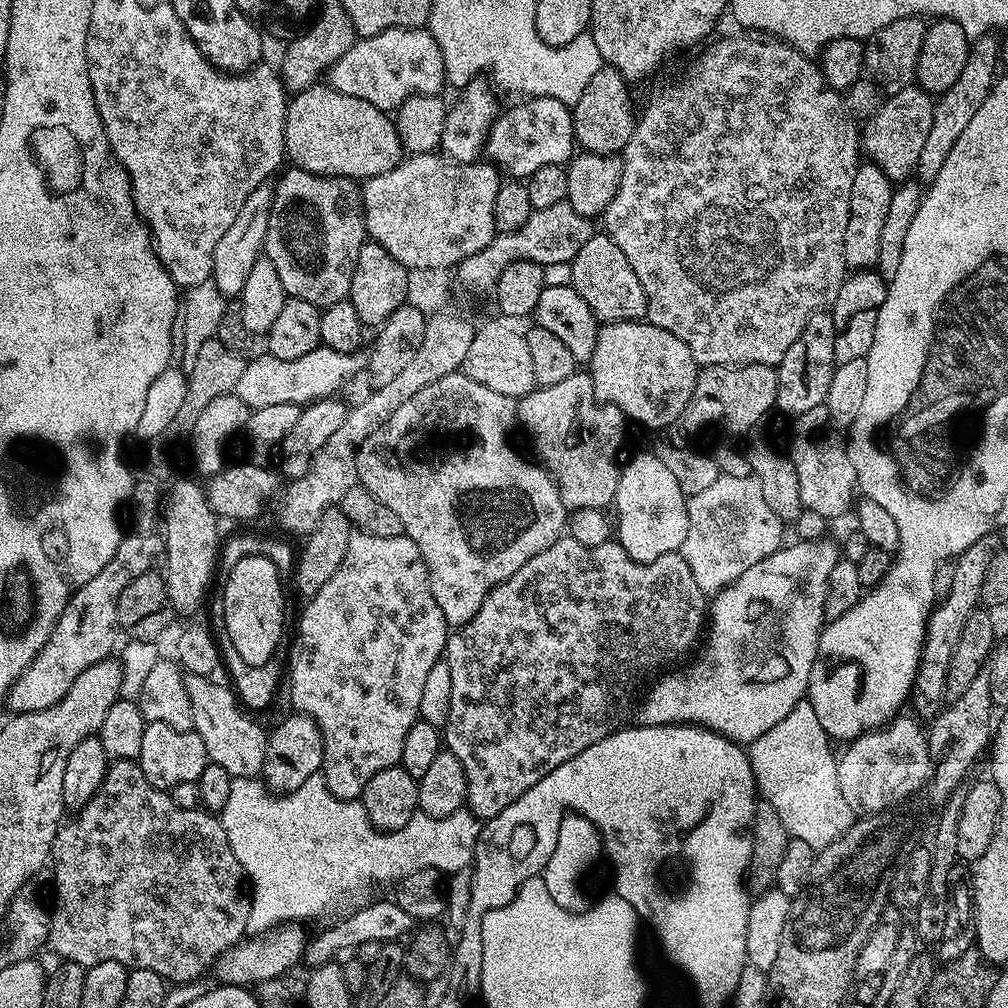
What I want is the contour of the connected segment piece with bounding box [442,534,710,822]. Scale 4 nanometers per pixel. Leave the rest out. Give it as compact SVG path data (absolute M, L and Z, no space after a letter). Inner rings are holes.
M561 535L560 539L546 546L542 554L534 554L534 558L530 558L530 562L522 566L522 570L514 570L510 578L494 586L490 594L486 594L482 606L478 606L478 614L474 614L470 622L459 625L449 635L446 649L446 659L450 666L450 718L442 729L442 744L447 751L454 754L454 758L458 758L458 762L462 762L462 770L468 779L467 810L481 822L494 819L502 814L502 810L506 810L506 806L510 806L510 802L522 798L522 794L526 794L530 786L546 778L550 770L562 766L562 762L570 762L570 758L582 754L582 750L621 727L627 721L624 719L628 716L628 707L632 704L636 687L647 676L655 677L661 670L672 666L667 664L686 655L695 646L696 639L698 644L705 631L709 612L710 604L706 594L698 586L698 582L694 582L694 574L690 574L690 566L686 566L683 554L662 554L662 558L654 558L650 563L643 564L630 558L630 554L626 554L624 547L615 539L607 540L602 546L582 546L574 542L572 536Z

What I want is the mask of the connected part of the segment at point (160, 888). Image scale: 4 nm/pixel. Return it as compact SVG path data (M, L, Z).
M113 760L109 763L108 773L100 789L85 802L75 816L76 820L69 819L57 827L50 857L51 863L56 863L56 905L50 908L46 944L60 955L61 961L81 964L84 969L98 966L98 962L122 962L122 966L129 970L154 970L154 974L164 977L165 981L190 984L199 981L199 976L204 971L207 973L224 951L245 939L252 902L246 891L244 871L238 858L234 858L234 850L230 850L226 830L219 815L199 807L174 806L171 795L163 788L154 787L144 777L136 760Z

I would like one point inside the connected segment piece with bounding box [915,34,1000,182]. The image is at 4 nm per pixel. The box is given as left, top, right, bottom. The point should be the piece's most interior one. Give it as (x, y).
(954, 108)

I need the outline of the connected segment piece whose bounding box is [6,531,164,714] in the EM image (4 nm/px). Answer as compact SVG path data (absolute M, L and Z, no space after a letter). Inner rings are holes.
M133 531L131 535L125 535L121 539L118 550L114 550L114 558L110 558L110 562L106 562L106 566L102 566L102 570L98 570L98 574L94 574L90 582L86 582L69 596L66 610L62 610L48 641L42 646L34 662L30 662L30 666L26 666L26 670L22 670L22 674L10 686L6 697L9 713L46 710L46 706L54 706L54 702L61 700L66 690L74 686L82 670L90 670L90 666L113 655L117 647L116 636L118 637L118 594L122 594L122 590L130 582L134 582L138 574L153 571L161 563L164 554L164 545L159 535L138 531Z

